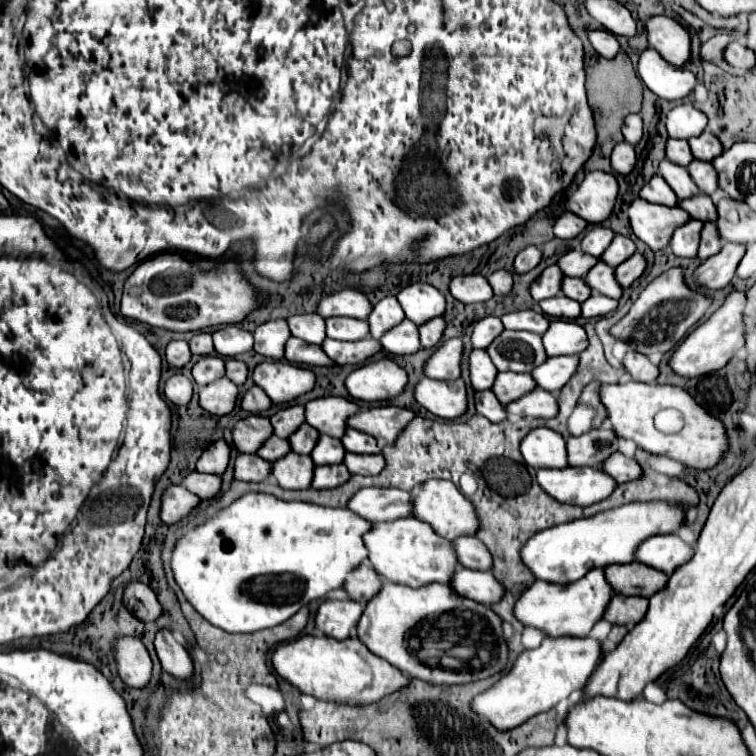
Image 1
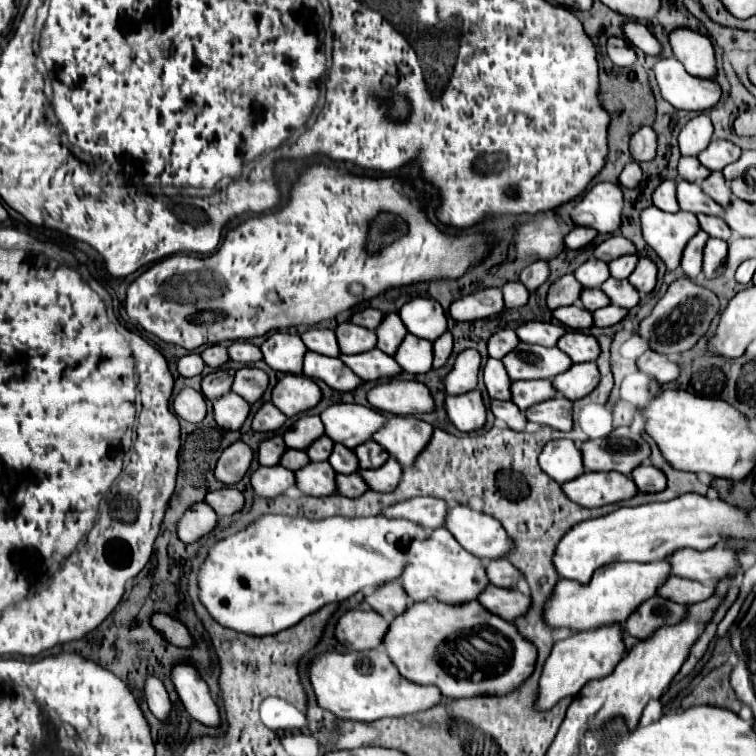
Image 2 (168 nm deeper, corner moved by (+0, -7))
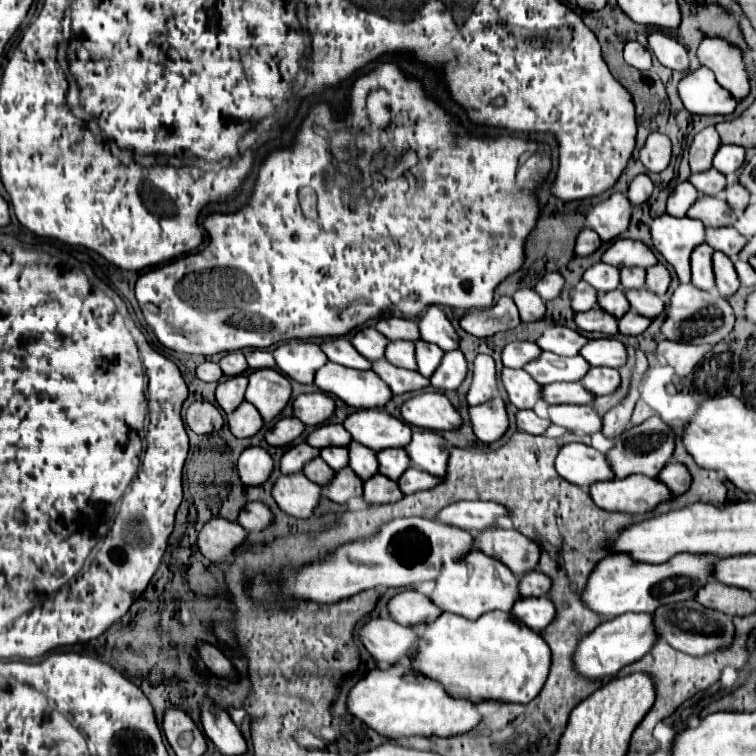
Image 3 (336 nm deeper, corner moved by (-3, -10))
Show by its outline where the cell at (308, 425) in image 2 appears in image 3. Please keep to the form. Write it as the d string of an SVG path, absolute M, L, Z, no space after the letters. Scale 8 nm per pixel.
M324 423L320 427L316 427L308 437L306 443L310 447L322 449L322 447L330 447L330 445L340 445L346 447L352 441L352 437L348 435L348 431L340 425L340 423Z

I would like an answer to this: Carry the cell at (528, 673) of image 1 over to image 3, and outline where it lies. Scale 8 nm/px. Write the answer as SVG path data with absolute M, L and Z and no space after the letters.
M624 613L616 619L600 623L594 631L584 635L572 655L572 667L584 679L600 681L608 675L616 675L626 665L638 661L656 643L652 615L646 613Z

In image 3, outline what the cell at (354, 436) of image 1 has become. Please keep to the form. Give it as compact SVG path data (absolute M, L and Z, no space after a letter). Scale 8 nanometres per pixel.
M384 449L378 451L376 457L378 457L378 473L388 475L390 479L398 479L410 463L404 449Z

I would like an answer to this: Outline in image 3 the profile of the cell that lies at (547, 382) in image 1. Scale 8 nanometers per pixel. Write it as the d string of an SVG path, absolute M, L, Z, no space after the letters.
M590 367L590 371L584 375L584 379L580 379L580 383L592 395L608 395L618 387L620 375L618 375L618 369Z

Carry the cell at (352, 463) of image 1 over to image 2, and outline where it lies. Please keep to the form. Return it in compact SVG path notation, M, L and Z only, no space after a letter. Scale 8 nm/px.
M389 458L389 464L385 464L385 468L373 468L373 472L363 472L363 470L359 472L361 476L365 476L369 488L377 492L393 492L401 482L403 468L395 458Z

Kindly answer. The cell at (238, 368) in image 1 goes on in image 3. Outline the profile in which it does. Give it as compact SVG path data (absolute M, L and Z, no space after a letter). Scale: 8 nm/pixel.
M258 369L248 375L246 401L250 401L264 421L272 421L290 401L290 381L276 369Z

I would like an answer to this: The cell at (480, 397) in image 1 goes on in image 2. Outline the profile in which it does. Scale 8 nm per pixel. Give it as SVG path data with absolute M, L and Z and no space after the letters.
M493 400L491 404L491 412L495 414L495 418L499 422L505 422L511 430L519 430L523 432L527 426L527 418L523 414L523 410L517 408L517 404L513 402L501 402L501 400Z

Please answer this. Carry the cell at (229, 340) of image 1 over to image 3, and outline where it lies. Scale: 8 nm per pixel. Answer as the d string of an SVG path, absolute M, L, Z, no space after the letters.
M246 349L242 351L246 361L248 361L248 367L250 369L266 369L266 367L276 367L276 361L272 357L270 351L262 351L262 349Z

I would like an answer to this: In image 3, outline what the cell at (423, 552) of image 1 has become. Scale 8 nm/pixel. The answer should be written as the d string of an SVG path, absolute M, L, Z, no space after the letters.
M474 549L468 551L468 555L462 555L460 559L442 563L442 569L436 577L436 589L428 597L442 611L456 613L466 619L478 619L480 615L496 609L508 613L514 601L520 599L520 593L518 579L508 567Z

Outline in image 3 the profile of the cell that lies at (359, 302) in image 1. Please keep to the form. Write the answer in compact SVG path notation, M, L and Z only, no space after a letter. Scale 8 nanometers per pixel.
M382 317L376 321L376 329L388 337L390 341L394 339L410 339L410 341L418 341L420 335L418 335L418 329L416 329L416 323L412 319L406 319L406 317Z

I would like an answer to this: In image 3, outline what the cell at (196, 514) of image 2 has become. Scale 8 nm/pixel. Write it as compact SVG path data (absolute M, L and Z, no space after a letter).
M214 517L202 527L196 545L206 559L218 561L226 553L230 553L236 545L240 545L244 537L246 531L238 523L232 523L222 517Z

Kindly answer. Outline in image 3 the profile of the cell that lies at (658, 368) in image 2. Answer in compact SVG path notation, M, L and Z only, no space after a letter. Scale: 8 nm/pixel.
M664 339L656 347L656 355L666 365L670 365L678 377L686 377L708 349L710 349L710 345L696 347L696 345L684 345L684 343L674 343L674 341Z

